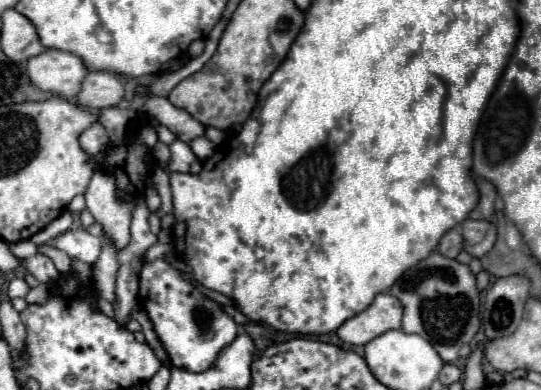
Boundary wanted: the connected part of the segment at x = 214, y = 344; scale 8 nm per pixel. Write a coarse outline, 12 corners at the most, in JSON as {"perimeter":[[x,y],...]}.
{"perimeter":[[164,258],[138,296],[174,368],[204,372],[238,324]]}

